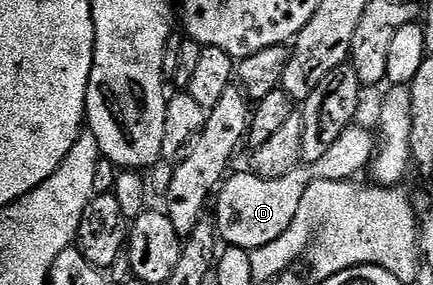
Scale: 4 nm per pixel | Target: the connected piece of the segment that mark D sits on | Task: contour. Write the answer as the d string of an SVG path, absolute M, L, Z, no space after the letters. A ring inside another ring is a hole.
M352 124L347 130L339 136L339 140L331 146L327 153L319 158L318 162L309 165L301 165L295 170L291 170L286 177L277 178L275 180L261 179L250 171L245 170L239 174L232 173L218 189L215 201L217 206L215 214L213 214L214 223L217 226L218 237L230 247L242 248L245 251L253 251L256 248L262 248L269 245L277 237L284 234L291 222L298 213L299 203L302 202L302 196L306 193L306 187L313 184L314 180L319 181L341 181L352 179L353 176L361 170L368 169L375 155L377 140L372 134L359 127L359 124Z

